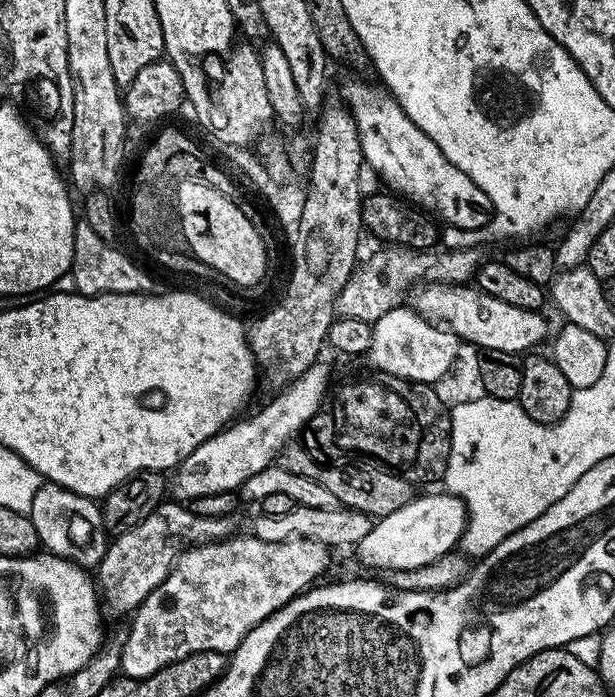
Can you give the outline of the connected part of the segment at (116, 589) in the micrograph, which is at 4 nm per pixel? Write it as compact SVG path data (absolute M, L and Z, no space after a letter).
M165 500L138 526L109 541L106 554L96 568L97 589L100 602L118 614L134 612L146 597L169 576L177 557L198 544L227 539L235 533L232 516L203 518L194 514L183 503Z

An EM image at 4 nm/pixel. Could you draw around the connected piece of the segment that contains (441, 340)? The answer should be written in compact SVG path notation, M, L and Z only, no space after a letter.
M401 305L386 312L372 327L372 344L364 354L369 369L428 386L449 373L462 342L449 330L421 316L413 307Z

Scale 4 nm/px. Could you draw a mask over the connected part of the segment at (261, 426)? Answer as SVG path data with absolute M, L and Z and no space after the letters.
M324 362L312 364L310 370L306 370L306 374L302 374L293 384L289 384L282 391L279 391L276 394L277 397L270 401L261 412L254 413L249 420L244 420L245 418L237 419L235 422L229 424L224 431L218 433L217 436L212 436L206 442L202 442L202 446L198 446L198 450L194 450L194 454L190 454L181 464L176 465L174 471L171 473L171 495L177 501L191 502L194 498L206 498L206 494L236 492L243 489L246 478L254 478L254 474L258 474L258 470L266 470L273 467L277 463L278 457L283 452L284 447L293 443L299 437L296 435L304 427L307 429L311 425L312 419L319 412L320 405L325 403L330 391L328 379L331 376L332 372L324 365Z

